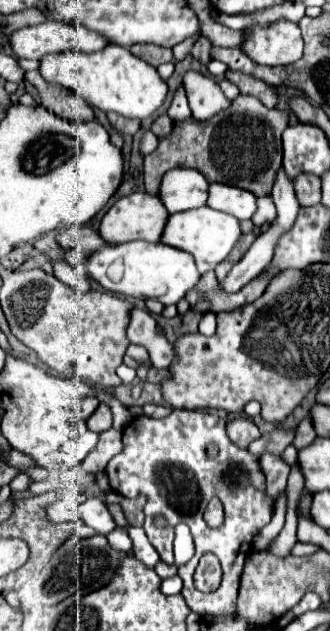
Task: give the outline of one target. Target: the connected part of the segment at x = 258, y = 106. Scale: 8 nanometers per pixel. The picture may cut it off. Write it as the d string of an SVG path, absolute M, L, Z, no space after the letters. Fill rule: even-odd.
M238 95L232 105L208 121L188 119L174 123L172 135L160 139L154 153L144 157L144 187L158 195L162 177L174 167L200 171L210 183L224 183L252 191L256 197L270 195L282 167L282 131L288 127L288 111L268 109L252 95Z

